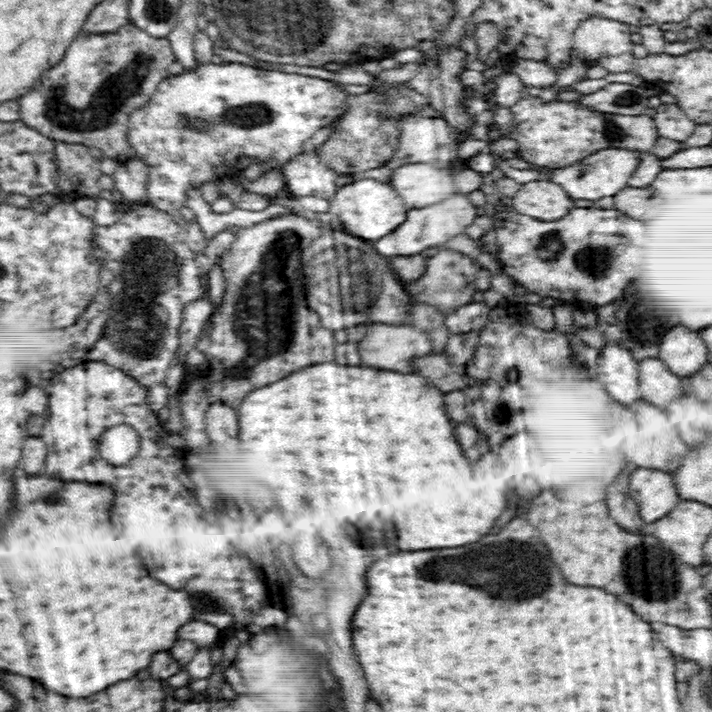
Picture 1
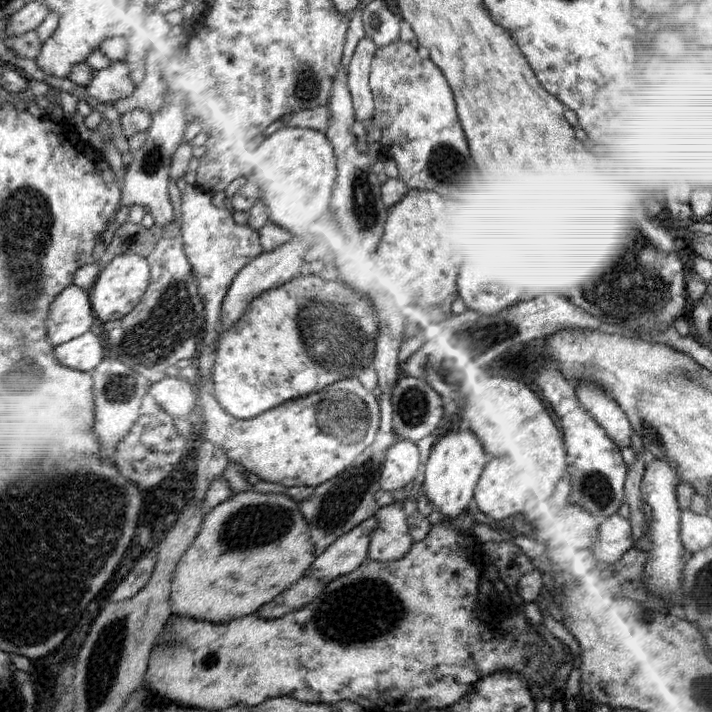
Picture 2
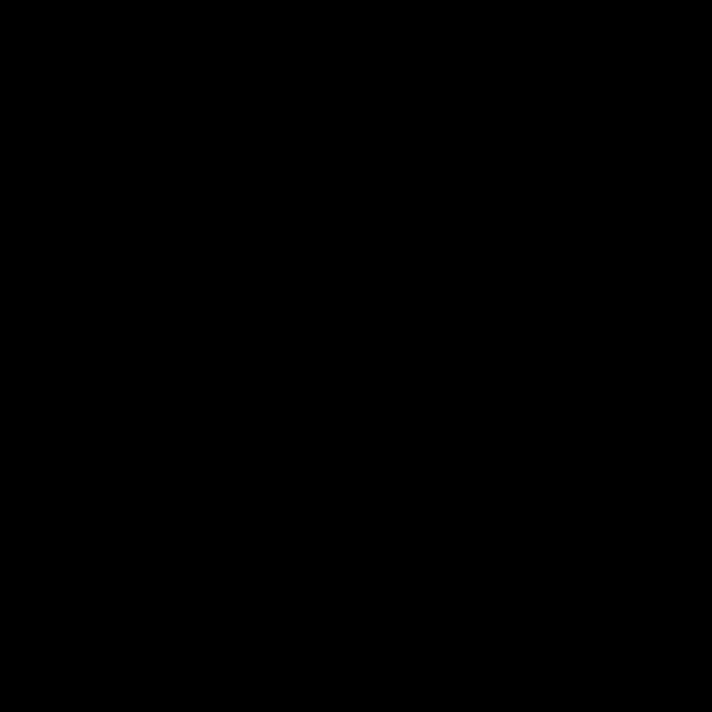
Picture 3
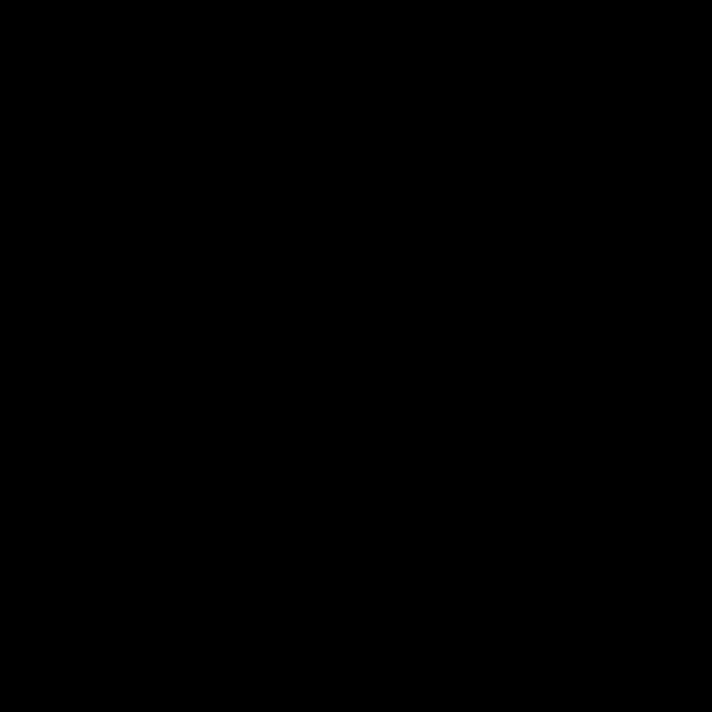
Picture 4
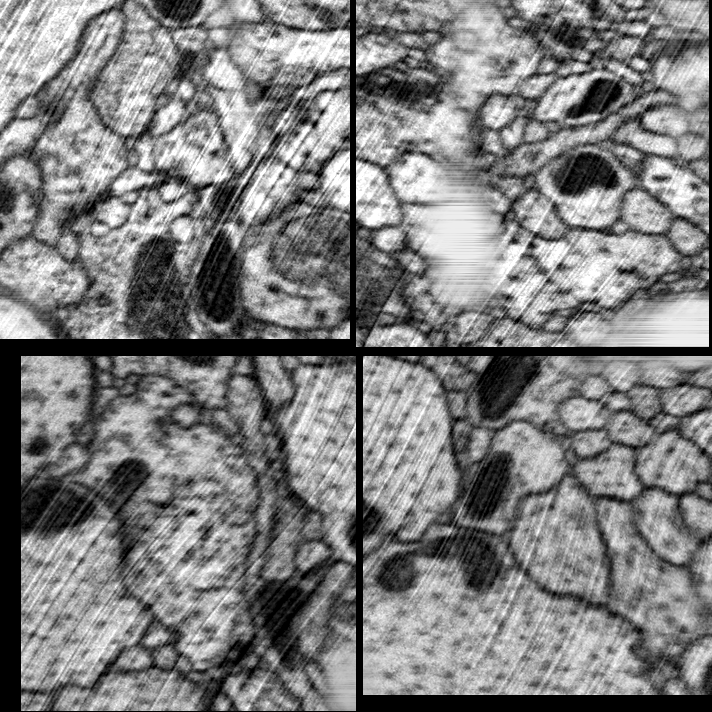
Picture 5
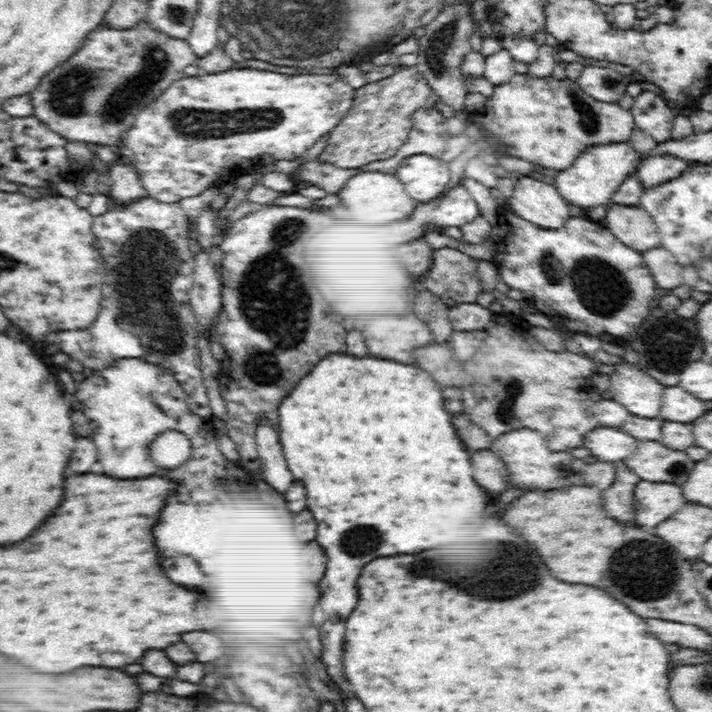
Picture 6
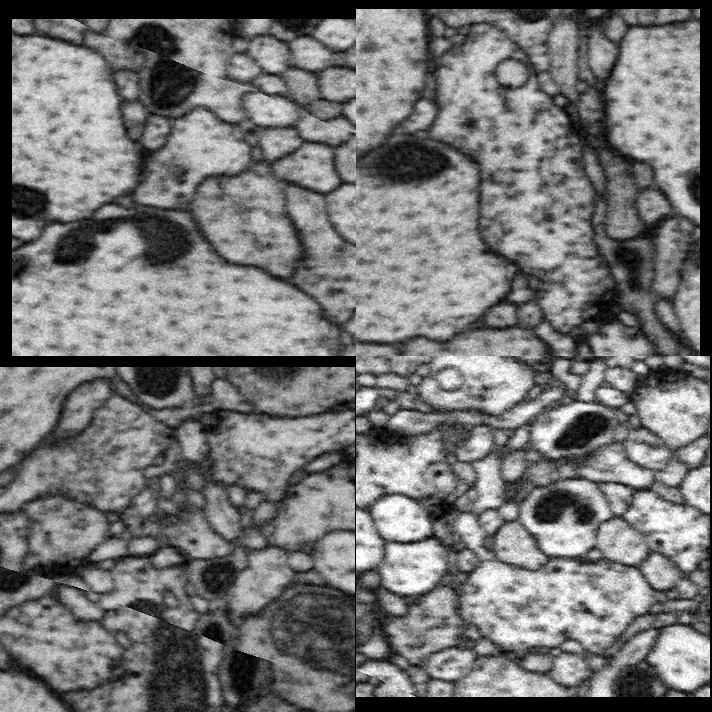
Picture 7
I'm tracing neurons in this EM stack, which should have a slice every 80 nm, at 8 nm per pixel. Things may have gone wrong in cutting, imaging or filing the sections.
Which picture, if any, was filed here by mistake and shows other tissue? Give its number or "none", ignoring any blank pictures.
2

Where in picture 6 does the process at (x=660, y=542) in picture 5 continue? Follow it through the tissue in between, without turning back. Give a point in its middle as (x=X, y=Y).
(x=691, y=527)

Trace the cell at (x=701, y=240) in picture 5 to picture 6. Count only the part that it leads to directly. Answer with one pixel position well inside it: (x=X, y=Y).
(x=667, y=270)

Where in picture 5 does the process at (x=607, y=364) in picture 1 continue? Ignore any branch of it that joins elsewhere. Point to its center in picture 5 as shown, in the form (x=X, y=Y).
(x=624, y=375)

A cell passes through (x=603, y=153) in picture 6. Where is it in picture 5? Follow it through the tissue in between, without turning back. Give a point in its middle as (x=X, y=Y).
(x=586, y=186)

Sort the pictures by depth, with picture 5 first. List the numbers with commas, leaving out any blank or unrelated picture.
5, 7, 1, 6

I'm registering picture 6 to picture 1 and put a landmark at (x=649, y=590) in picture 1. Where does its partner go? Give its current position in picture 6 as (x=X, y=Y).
(x=642, y=586)

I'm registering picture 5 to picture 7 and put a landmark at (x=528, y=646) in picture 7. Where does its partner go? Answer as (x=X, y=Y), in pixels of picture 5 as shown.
(x=546, y=307)

